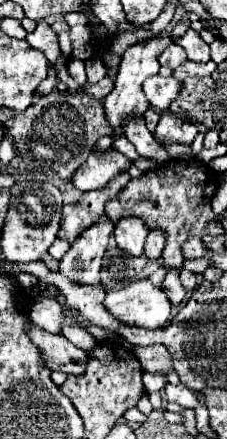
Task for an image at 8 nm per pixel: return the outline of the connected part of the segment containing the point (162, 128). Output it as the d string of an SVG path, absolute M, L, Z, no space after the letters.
M161 115L157 129L155 129L155 139L167 145L179 143L179 145L191 145L195 135L197 135L197 127L193 123L189 123L183 117L175 117L175 115Z

